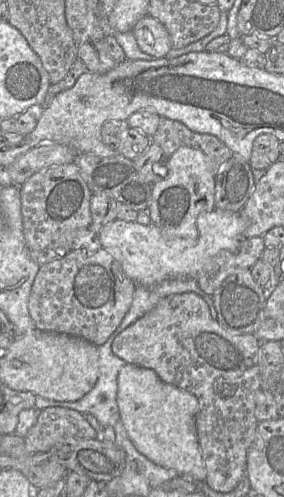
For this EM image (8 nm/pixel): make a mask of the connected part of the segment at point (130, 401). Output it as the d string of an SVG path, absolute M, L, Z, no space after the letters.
M129 363L120 369L117 386L119 415L137 451L159 466L191 475L197 481L206 480L196 429L196 396L163 382L152 369Z

